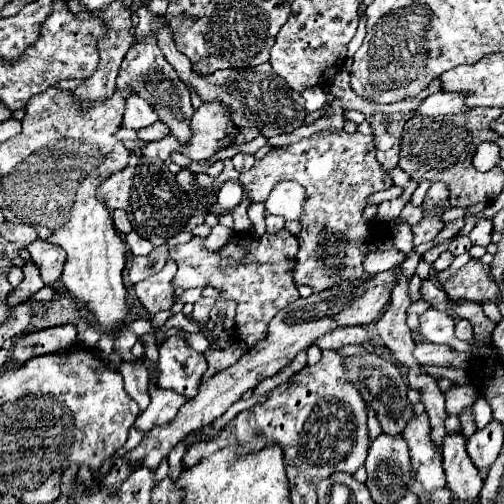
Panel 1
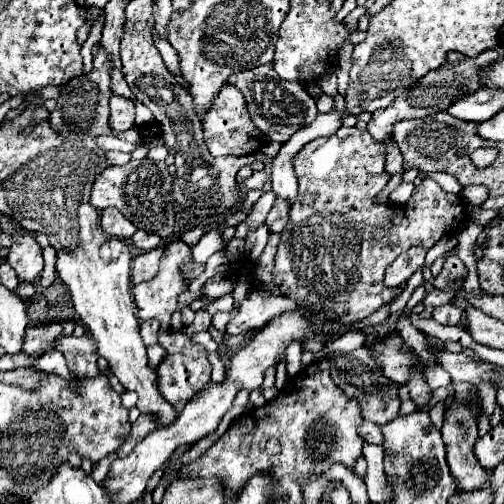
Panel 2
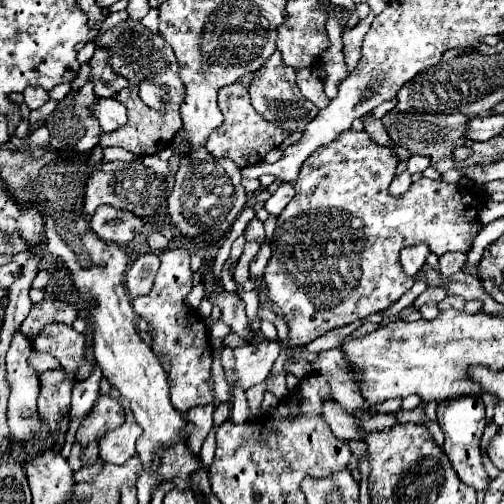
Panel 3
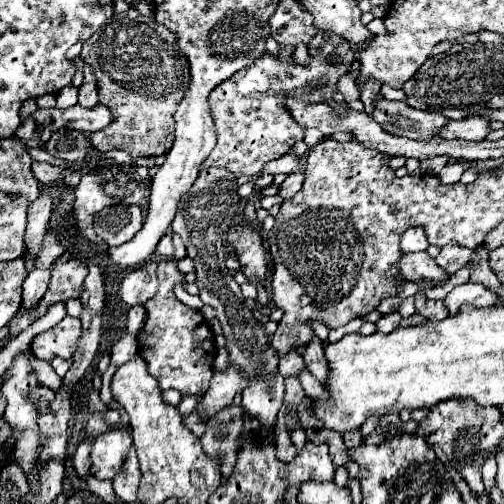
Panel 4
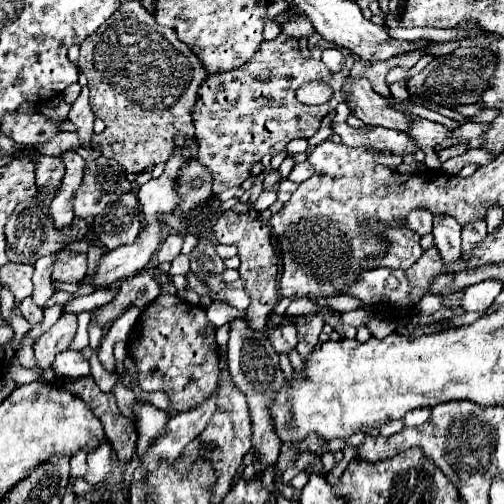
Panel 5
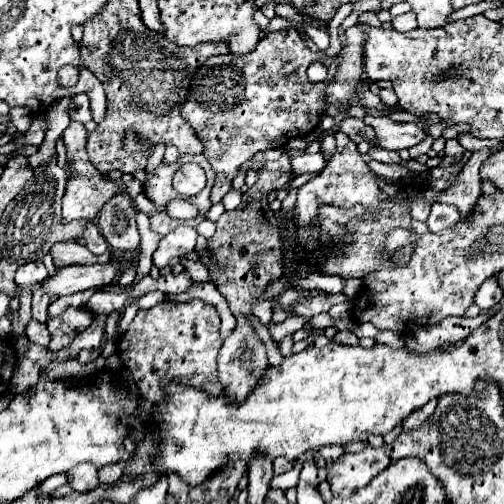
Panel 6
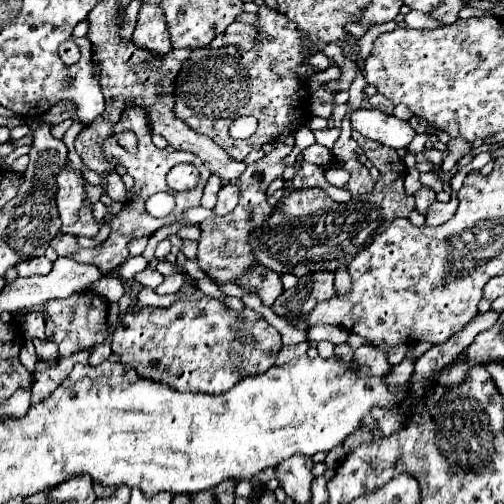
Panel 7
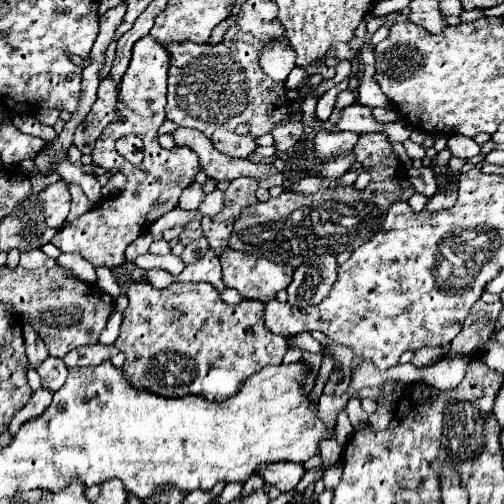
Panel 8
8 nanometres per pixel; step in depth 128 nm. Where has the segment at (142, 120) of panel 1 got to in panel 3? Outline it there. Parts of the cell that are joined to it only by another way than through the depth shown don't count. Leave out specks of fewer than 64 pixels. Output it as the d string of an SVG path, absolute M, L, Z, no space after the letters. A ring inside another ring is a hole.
M100 98L100 104L96 104L96 120L100 120L102 132L112 132L126 124L126 108L112 98Z

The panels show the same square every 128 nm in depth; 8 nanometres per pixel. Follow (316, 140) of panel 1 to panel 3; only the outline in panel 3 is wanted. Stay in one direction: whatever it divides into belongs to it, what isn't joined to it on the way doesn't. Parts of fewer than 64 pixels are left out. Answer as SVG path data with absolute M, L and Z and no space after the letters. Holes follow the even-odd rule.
M352 128L342 132L330 144L312 152L312 156L304 162L294 184L296 196L278 216L270 242L272 258L264 272L268 296L280 308L288 324L288 338L274 342L252 342L234 348L234 366L232 370L224 370L224 378L230 386L240 384L242 390L248 390L270 376L272 366L282 350L304 346L334 328L362 320L392 306L414 284L414 278L404 276L404 270L400 268L398 256L404 246L426 242L430 252L438 256L446 252L468 252L472 248L474 238L482 230L478 208L484 206L484 200L480 200L474 192L470 200L470 190L430 178L412 182L408 192L402 196L390 196L388 184L396 176L396 166L398 158L390 148L372 142L364 130L356 132Z

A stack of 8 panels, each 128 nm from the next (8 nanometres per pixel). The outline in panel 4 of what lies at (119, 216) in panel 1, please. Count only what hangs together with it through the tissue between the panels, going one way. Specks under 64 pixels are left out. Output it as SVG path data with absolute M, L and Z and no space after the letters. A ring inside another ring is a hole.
M136 204L106 206L94 216L94 230L108 246L120 246L142 228L142 210Z

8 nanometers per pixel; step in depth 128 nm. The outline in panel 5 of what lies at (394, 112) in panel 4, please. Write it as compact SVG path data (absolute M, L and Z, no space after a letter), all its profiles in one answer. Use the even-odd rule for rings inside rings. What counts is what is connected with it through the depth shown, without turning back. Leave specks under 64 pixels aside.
M346 76L344 94L350 114L360 118L368 126L384 126L402 132L410 126L410 118L404 112L388 108L388 100L376 94L366 78Z

